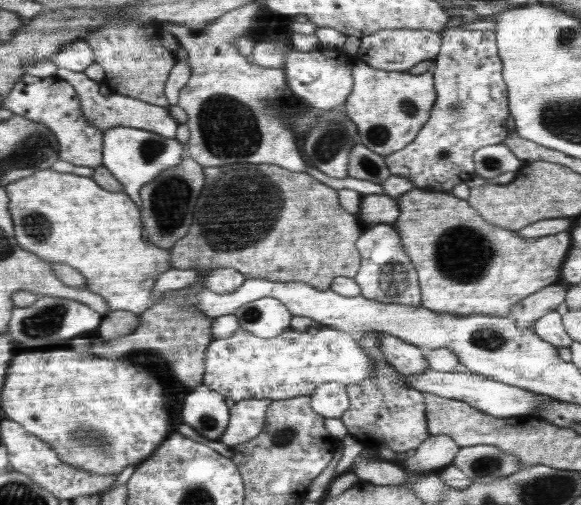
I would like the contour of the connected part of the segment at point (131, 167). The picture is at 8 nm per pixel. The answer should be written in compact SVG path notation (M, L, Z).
M114 126L102 132L102 154L104 165L118 182L124 186L124 192L142 209L140 190L158 178L164 170L173 169L186 156L186 146L176 137L168 138L147 130L130 128L130 126Z

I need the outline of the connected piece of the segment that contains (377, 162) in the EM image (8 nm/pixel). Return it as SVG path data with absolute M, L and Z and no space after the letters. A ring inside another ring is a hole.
M360 142L354 143L354 147L350 149L348 176L364 179L378 185L384 183L386 178L391 176L385 160L386 155L376 154Z

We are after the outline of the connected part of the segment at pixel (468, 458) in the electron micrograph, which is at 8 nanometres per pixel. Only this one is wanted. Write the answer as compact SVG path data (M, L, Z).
M486 444L460 447L452 464L470 481L482 483L508 478L523 466L516 456Z

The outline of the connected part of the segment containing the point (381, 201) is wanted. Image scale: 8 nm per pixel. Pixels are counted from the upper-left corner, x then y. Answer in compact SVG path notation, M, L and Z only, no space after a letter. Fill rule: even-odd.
M382 193L365 195L360 203L358 220L362 226L392 225L398 218L398 202L388 195Z

